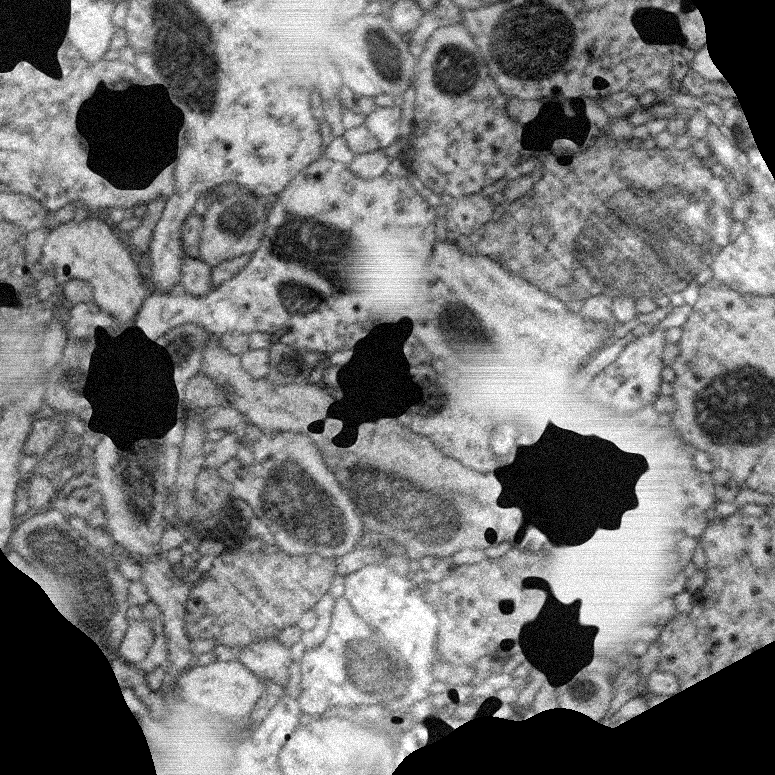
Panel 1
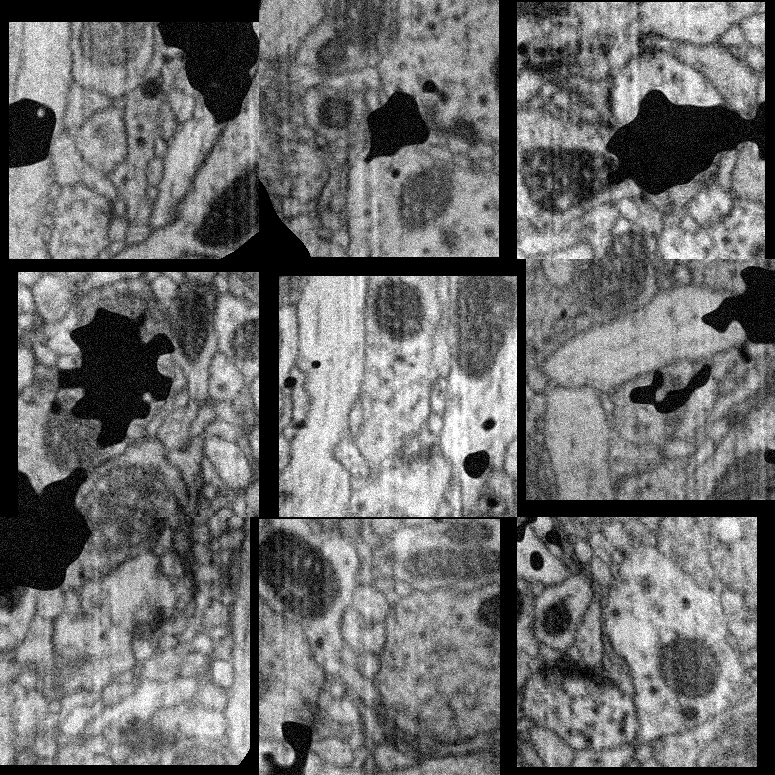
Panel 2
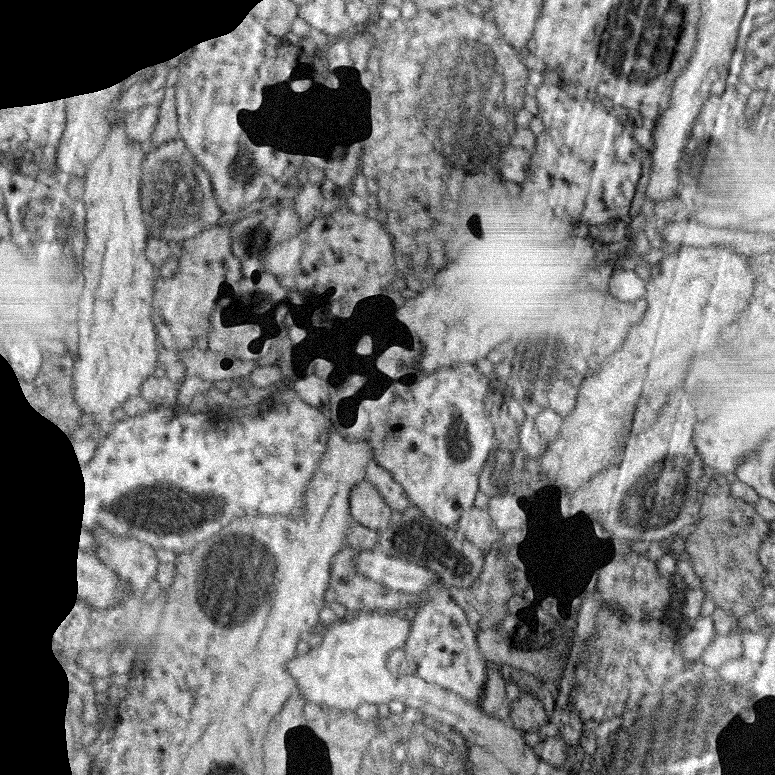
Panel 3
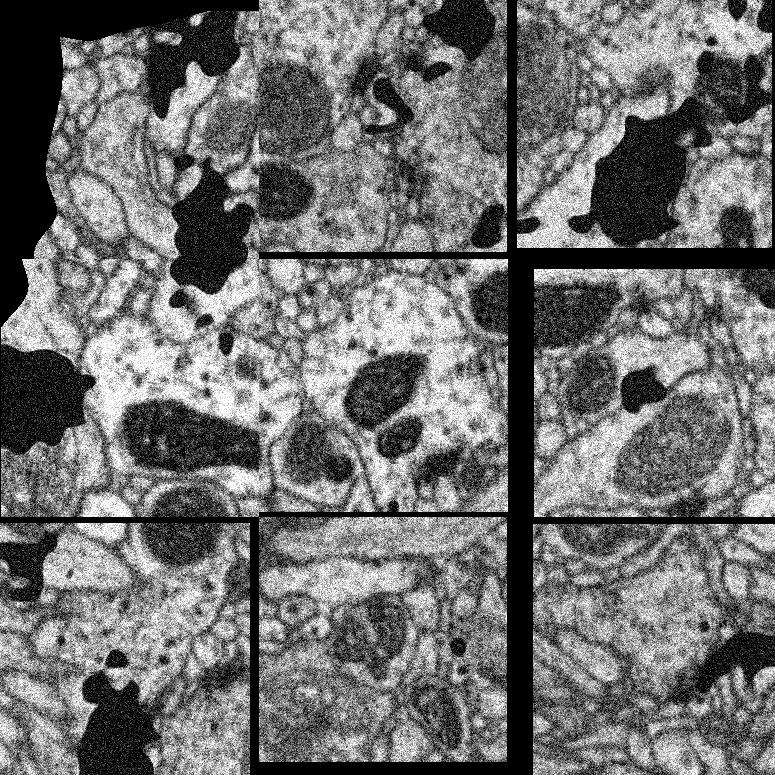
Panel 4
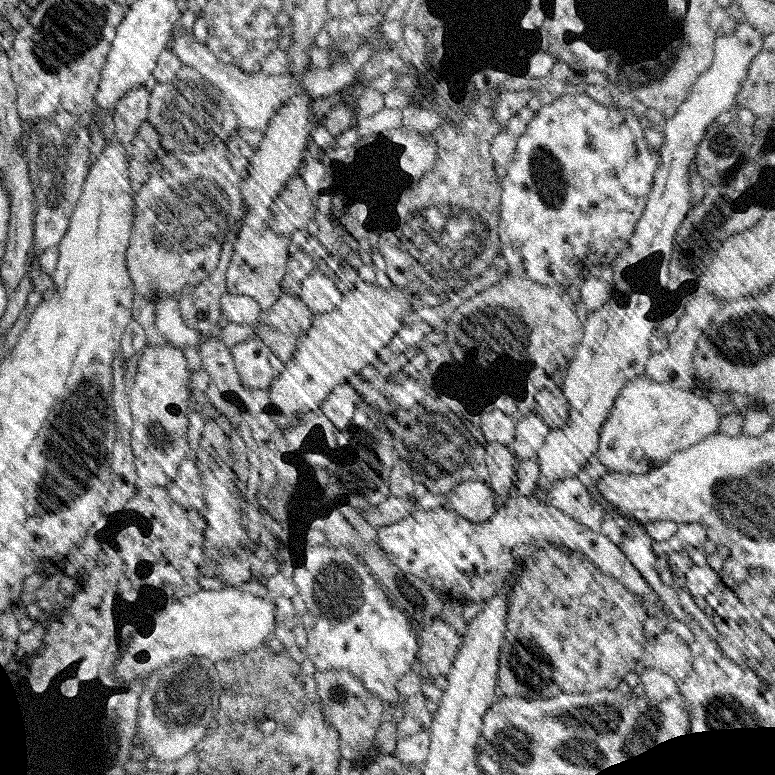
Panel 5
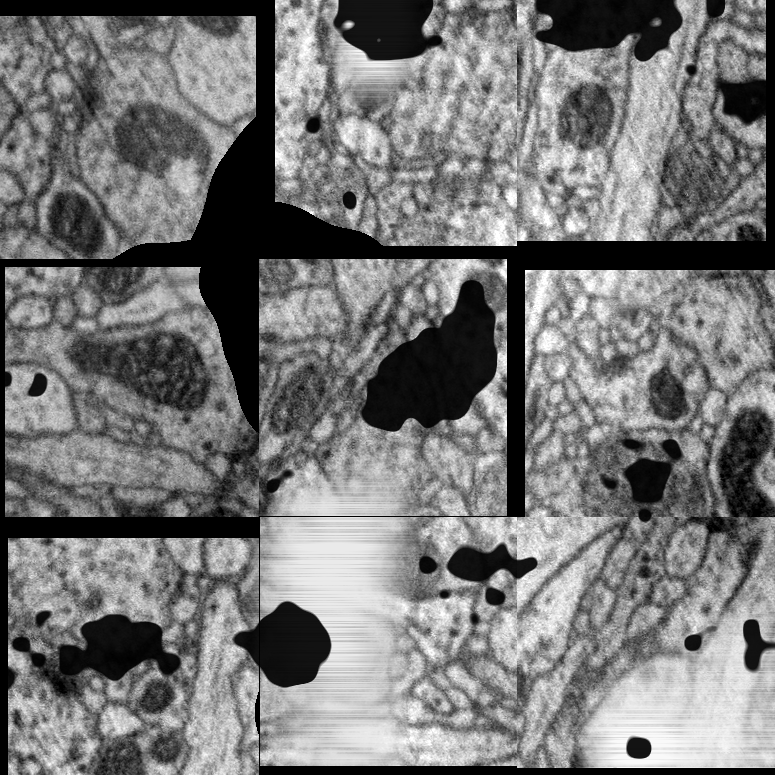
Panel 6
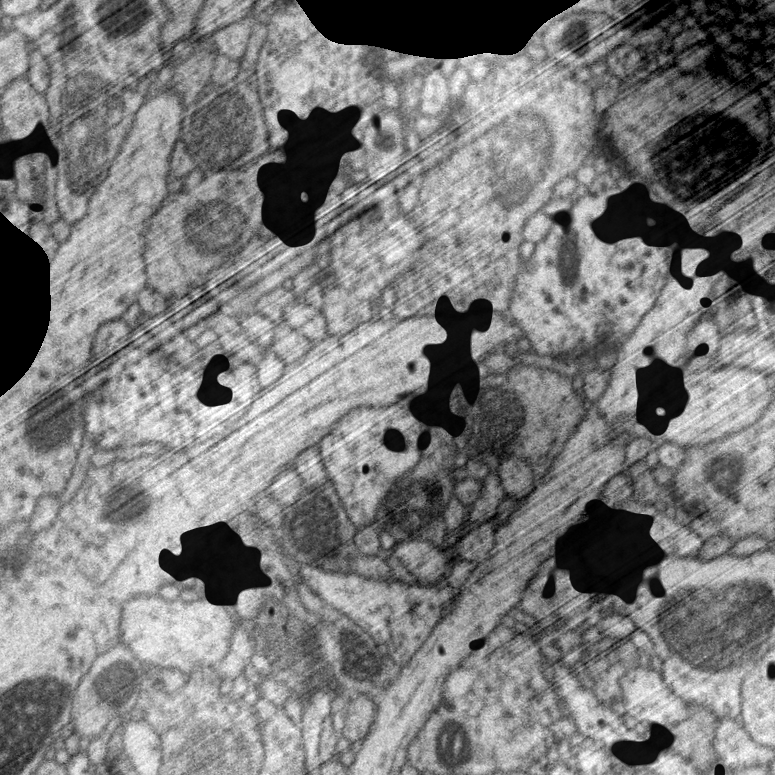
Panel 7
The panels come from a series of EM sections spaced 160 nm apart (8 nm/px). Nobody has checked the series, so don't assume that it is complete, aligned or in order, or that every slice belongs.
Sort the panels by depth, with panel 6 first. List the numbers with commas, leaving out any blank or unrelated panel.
6, 2, 5, 7, 3, 1, 4

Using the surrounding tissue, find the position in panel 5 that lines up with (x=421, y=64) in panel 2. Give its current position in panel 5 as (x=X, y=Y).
(x=634, y=186)

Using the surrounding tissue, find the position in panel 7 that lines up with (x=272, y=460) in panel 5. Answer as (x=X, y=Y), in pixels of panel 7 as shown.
(x=240, y=486)

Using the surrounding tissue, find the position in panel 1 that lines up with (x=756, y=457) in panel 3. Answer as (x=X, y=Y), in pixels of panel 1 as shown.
(x=358, y=605)

